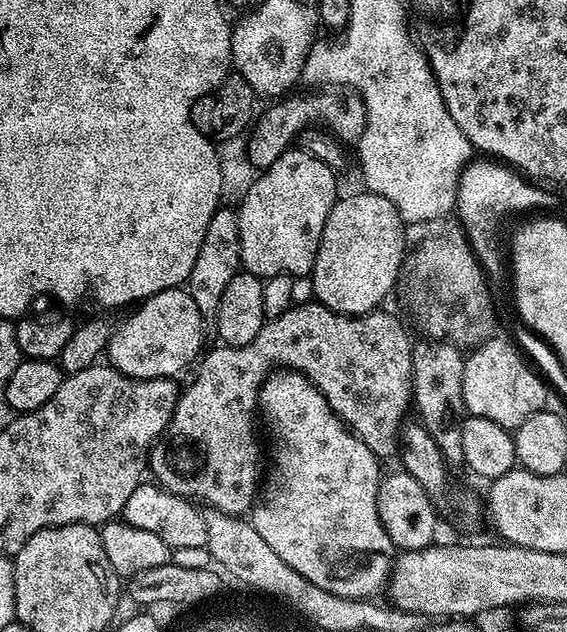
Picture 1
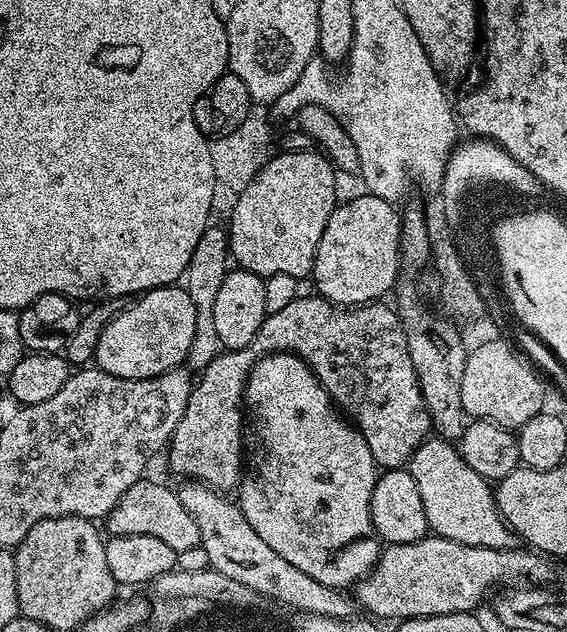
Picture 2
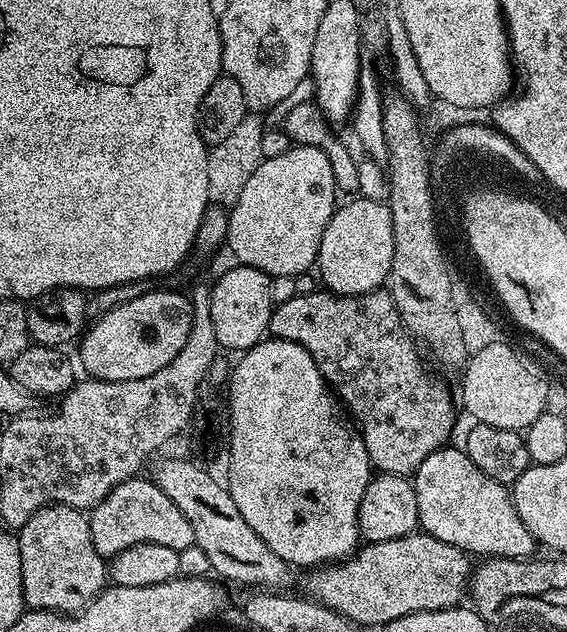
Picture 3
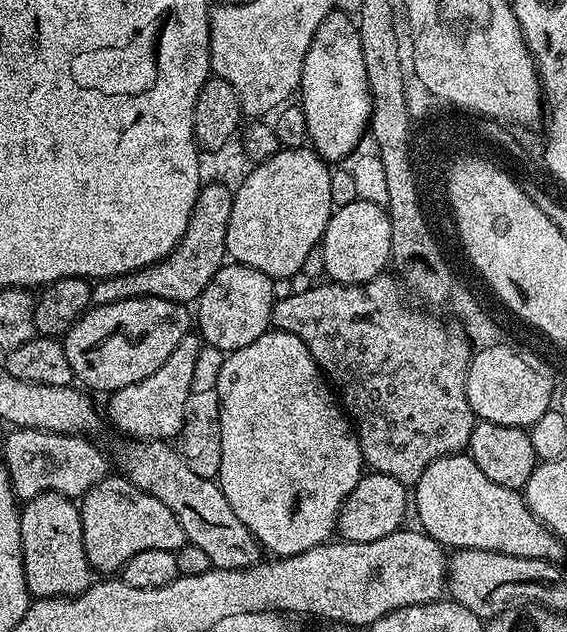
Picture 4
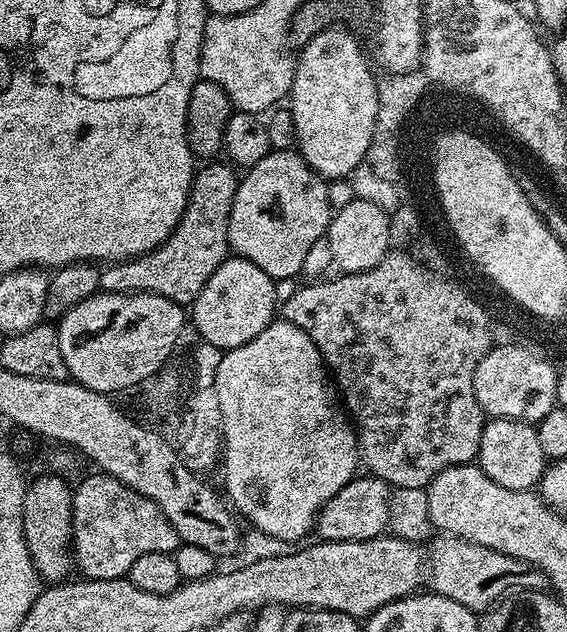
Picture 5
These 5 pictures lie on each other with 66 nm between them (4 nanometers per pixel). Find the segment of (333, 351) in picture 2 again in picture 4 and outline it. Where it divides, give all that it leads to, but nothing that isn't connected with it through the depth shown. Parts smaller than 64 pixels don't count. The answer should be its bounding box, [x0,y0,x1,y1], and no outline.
[271,274,477,486]

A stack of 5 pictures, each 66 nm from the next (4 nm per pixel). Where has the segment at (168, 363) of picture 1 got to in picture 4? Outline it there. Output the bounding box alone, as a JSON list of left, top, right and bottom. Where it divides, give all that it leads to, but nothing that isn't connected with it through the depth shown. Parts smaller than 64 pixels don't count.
[62,296,190,394]

